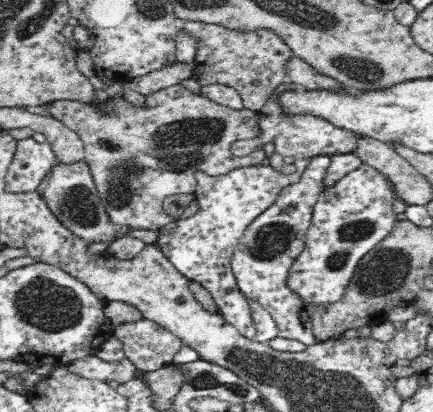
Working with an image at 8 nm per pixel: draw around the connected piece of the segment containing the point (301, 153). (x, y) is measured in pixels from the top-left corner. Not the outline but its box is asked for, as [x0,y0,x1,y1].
[231,78,359,160]

